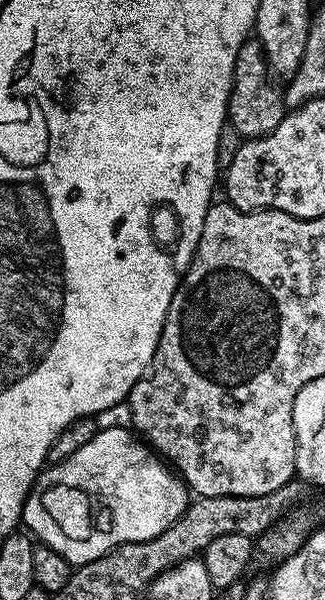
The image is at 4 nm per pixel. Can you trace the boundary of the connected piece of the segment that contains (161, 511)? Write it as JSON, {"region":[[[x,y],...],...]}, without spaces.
{"region":[[[101,428],[70,458],[45,467],[36,477],[24,503],[22,524],[43,547],[62,554],[68,564],[79,566],[94,562],[94,558],[102,558],[102,554],[123,544],[162,534],[188,509],[189,503],[190,492],[183,479],[173,475],[169,465],[135,431]]]}

